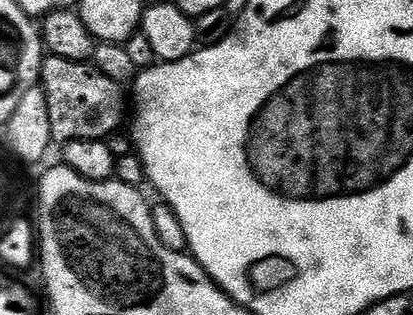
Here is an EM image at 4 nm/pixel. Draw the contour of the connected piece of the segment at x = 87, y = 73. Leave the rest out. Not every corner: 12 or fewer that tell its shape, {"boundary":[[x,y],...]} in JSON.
{"boundary":[[46,57],[54,143],[122,127],[124,89],[93,64]]}

